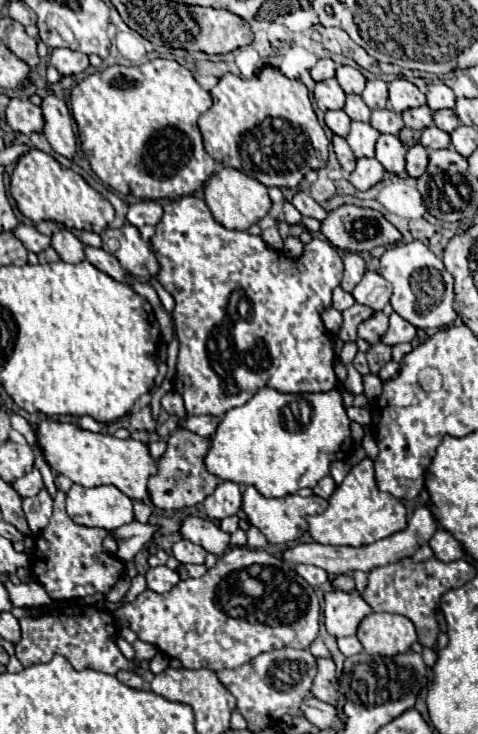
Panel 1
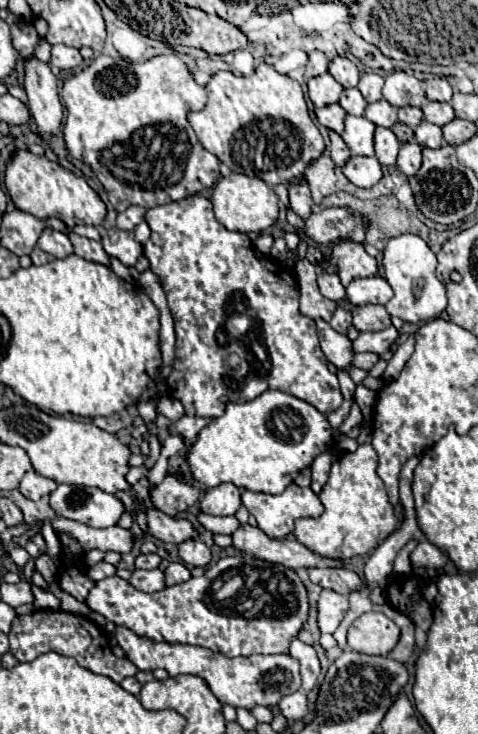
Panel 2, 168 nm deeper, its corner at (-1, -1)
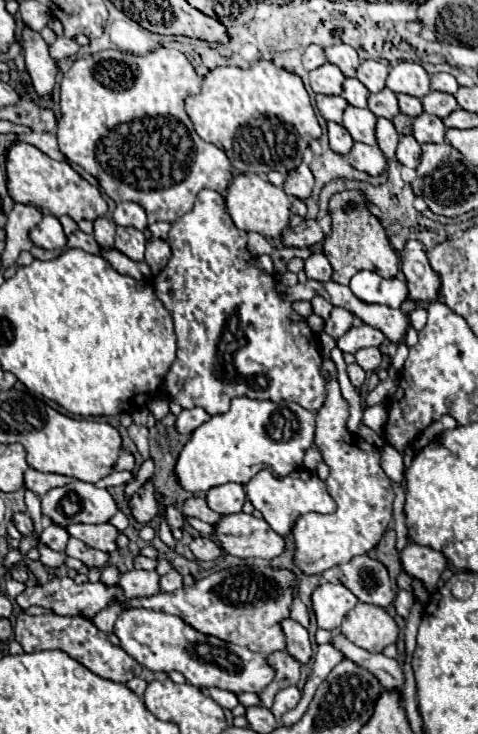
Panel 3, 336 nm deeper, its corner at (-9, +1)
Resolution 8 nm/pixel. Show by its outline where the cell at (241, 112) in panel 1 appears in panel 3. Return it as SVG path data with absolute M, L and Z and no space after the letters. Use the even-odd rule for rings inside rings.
M260 59L252 69L240 69L240 67L216 67L212 69L202 83L202 91L194 97L186 99L186 111L194 123L196 133L206 141L222 149L230 163L240 173L270 173L278 171L282 175L290 173L290 169L296 169L302 163L302 153L306 147L310 147L312 139L320 139L322 129L318 125L316 113L312 109L310 97L304 89L304 83L298 75L288 73L286 69L276 67L270 61Z

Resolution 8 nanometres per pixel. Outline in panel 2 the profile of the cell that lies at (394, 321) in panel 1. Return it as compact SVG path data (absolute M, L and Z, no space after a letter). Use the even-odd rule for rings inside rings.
M388 327L384 331L374 331L374 333L360 333L358 339L352 341L354 353L360 351L372 351L376 355L382 355L386 349L392 347L392 343L400 337L400 331L396 327Z

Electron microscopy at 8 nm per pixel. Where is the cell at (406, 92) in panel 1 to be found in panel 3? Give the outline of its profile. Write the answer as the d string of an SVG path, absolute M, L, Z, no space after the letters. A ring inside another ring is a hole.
M402 61L390 69L386 87L394 93L406 93L422 99L424 95L430 93L430 77L422 69L422 65L414 61Z

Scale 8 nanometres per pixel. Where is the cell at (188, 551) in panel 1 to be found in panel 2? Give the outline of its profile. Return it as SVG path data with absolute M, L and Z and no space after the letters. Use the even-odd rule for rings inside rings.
M188 539L188 541L180 543L178 549L180 549L180 557L184 559L184 563L186 563L186 565L192 565L192 567L198 567L198 565L204 567L204 565L208 565L210 559L212 559L210 549L208 549L202 541Z

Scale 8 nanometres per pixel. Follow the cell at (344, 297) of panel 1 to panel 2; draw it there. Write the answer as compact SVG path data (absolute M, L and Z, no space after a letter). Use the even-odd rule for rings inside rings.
M318 269L316 281L318 281L320 293L326 299L342 299L342 297L346 297L346 291L344 291L344 287L342 287L342 283L340 283L340 279L338 279L336 273L328 273L328 271Z

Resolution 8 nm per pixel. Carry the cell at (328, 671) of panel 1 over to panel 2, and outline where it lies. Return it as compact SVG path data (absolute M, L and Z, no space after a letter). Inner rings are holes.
M298 637L290 641L290 651L288 651L298 663L300 663L300 675L302 675L302 687L304 691L310 691L316 685L316 679L320 675L320 661L312 645L302 643Z

